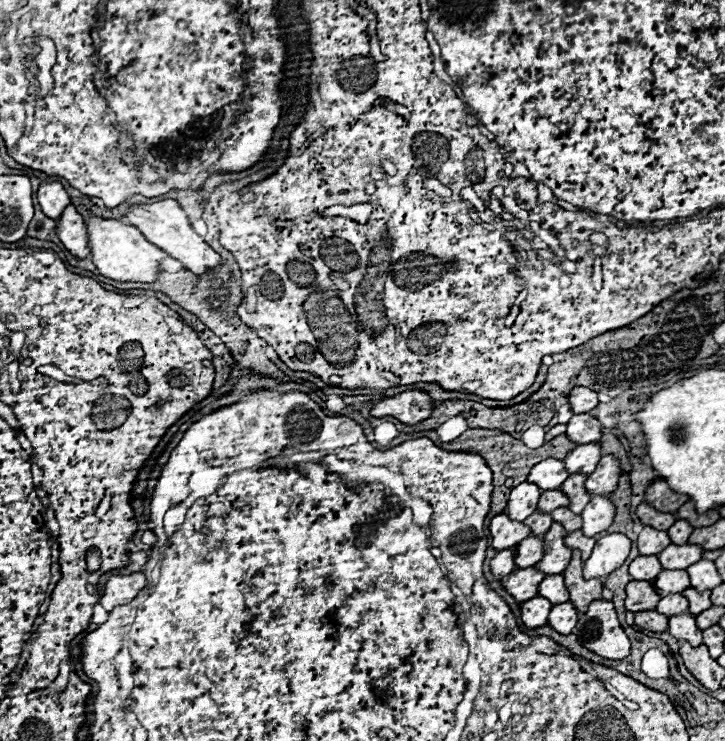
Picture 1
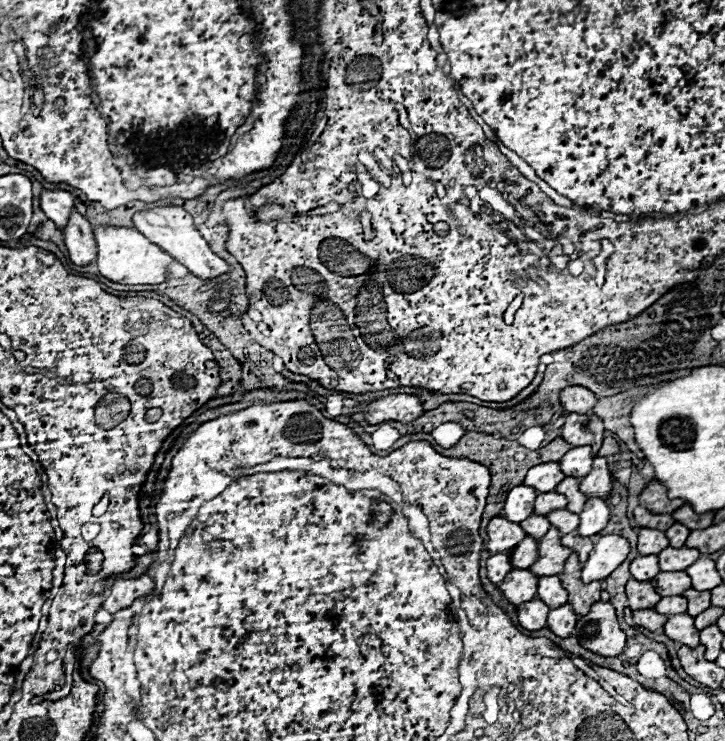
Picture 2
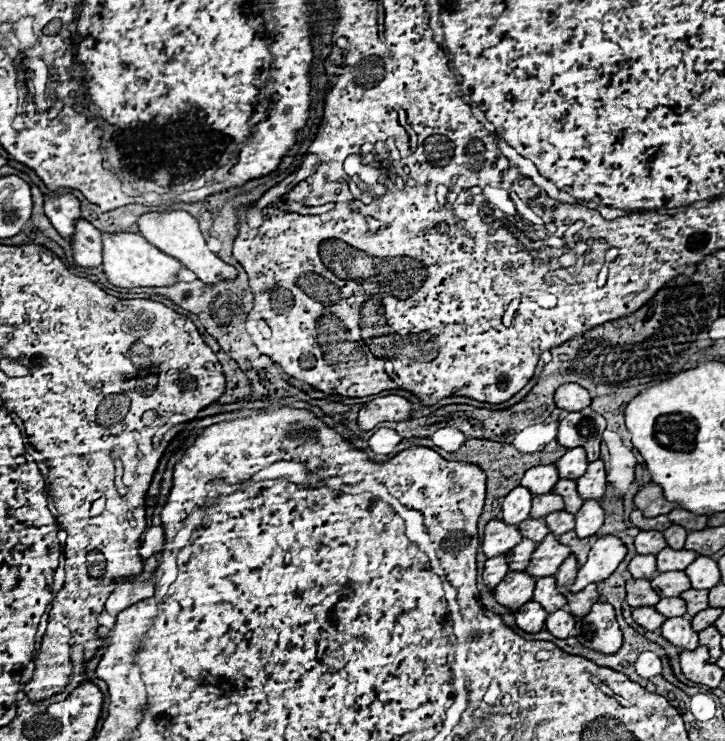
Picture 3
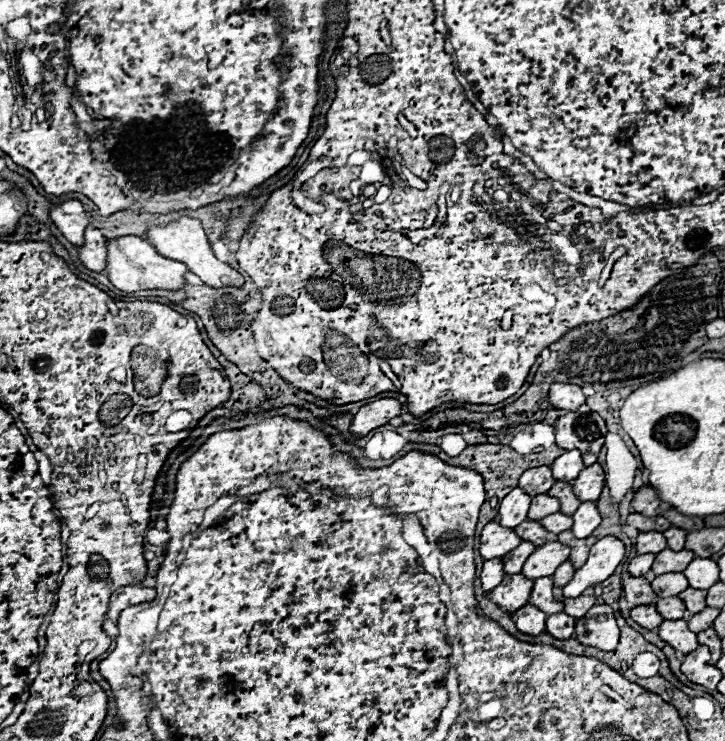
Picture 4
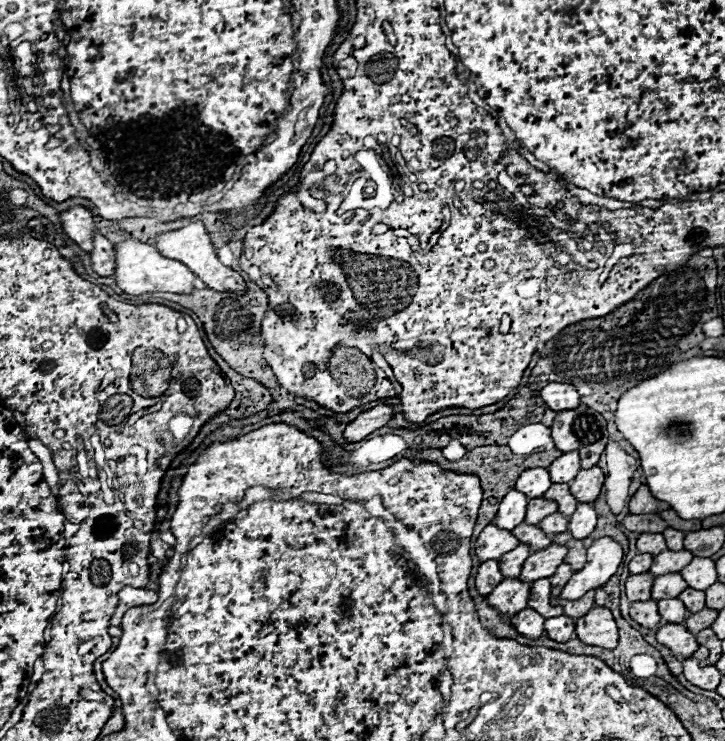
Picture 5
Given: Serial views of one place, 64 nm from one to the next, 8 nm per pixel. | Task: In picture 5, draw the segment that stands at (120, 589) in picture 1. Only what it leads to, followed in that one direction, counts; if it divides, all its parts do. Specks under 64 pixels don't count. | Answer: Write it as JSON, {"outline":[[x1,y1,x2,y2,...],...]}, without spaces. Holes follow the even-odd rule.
{"outline":[[124,586,120,592,118,592,118,606,112,614,112,620,110,624,112,626,120,626,122,622,122,616,128,608,132,606,144,606,144,604,154,604,158,600,158,592,154,590,146,590,146,588,132,588,132,586]]}

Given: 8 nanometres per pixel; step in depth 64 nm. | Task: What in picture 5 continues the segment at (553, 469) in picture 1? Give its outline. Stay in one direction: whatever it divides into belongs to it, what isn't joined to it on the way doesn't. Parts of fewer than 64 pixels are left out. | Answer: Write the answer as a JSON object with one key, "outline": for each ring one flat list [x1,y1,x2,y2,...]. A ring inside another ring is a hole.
{"outline":[[528,468,520,474,520,478,516,482,516,490,524,492,528,498,544,496,548,486,552,486,548,468]]}

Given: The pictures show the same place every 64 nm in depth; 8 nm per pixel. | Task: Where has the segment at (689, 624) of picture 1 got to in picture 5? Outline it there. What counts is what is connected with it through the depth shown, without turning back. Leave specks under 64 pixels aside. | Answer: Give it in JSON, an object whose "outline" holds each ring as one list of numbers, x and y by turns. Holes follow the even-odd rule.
{"outline":[[664,624,658,628,656,638,660,644,668,646,678,660,690,658,700,646,684,624]]}

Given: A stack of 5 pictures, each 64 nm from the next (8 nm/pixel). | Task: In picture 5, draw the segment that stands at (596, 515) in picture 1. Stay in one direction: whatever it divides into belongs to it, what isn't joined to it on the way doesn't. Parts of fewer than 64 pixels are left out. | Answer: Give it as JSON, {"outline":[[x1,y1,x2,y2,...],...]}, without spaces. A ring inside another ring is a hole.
{"outline":[[580,502,576,512,570,516,570,534,576,538,576,540,584,540,586,536,592,534,592,530,596,528,596,512,592,508,592,504,586,504,586,502]]}

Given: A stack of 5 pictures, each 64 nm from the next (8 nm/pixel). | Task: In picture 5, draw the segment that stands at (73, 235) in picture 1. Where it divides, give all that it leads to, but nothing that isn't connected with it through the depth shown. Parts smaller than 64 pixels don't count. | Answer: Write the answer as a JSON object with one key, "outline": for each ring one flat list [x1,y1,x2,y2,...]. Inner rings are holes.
{"outline":[[102,234,92,236,94,248,90,250,90,260,92,260,92,270,100,276,112,276,114,270,114,252,112,252,112,242,108,242]]}

